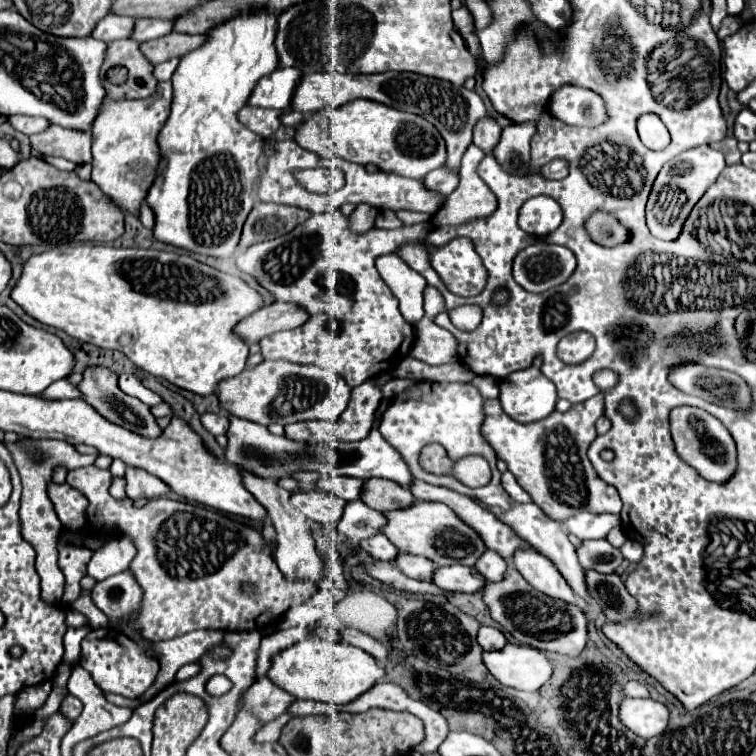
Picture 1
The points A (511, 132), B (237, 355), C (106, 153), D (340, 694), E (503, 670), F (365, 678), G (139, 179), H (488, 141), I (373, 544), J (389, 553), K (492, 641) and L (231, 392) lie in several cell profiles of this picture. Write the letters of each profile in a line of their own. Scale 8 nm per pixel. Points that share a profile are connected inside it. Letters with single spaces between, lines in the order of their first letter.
A
B
C G
D F
E
H
I J
K
L

